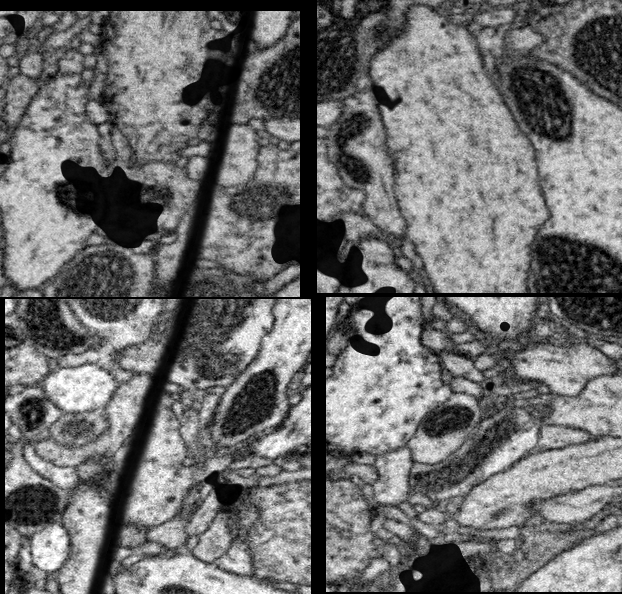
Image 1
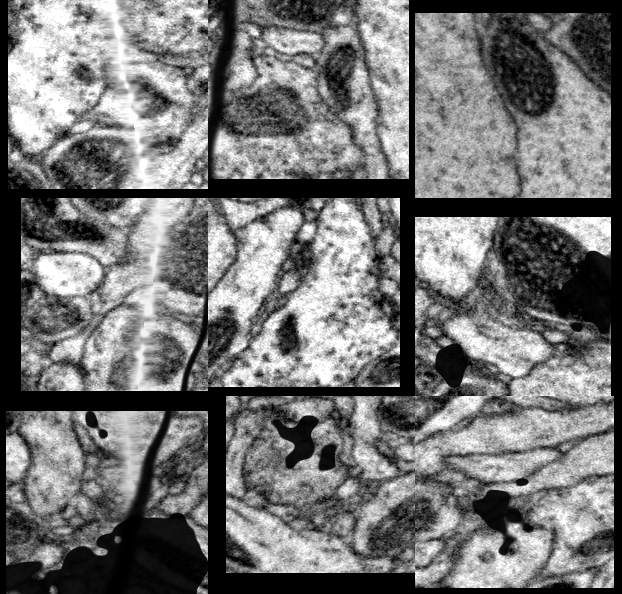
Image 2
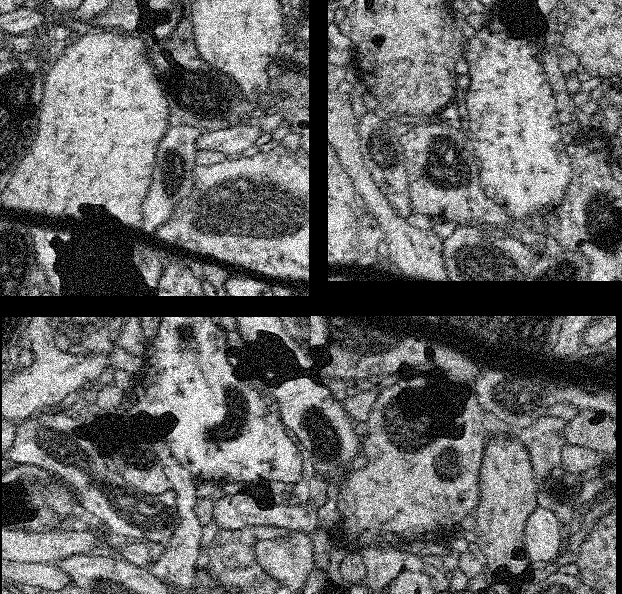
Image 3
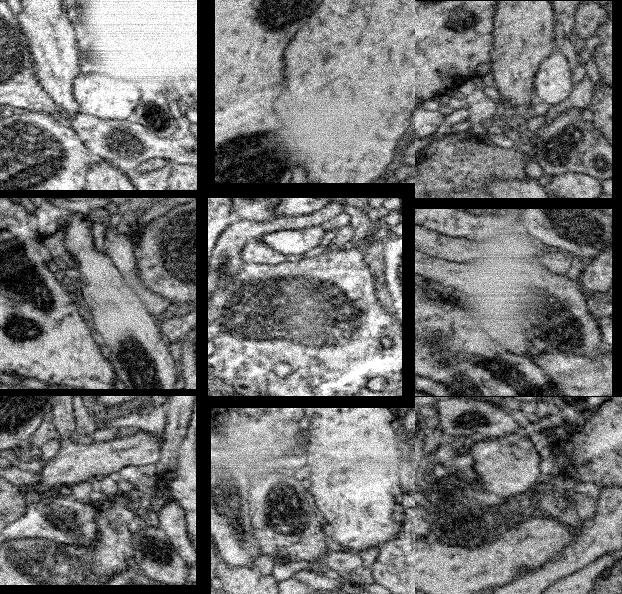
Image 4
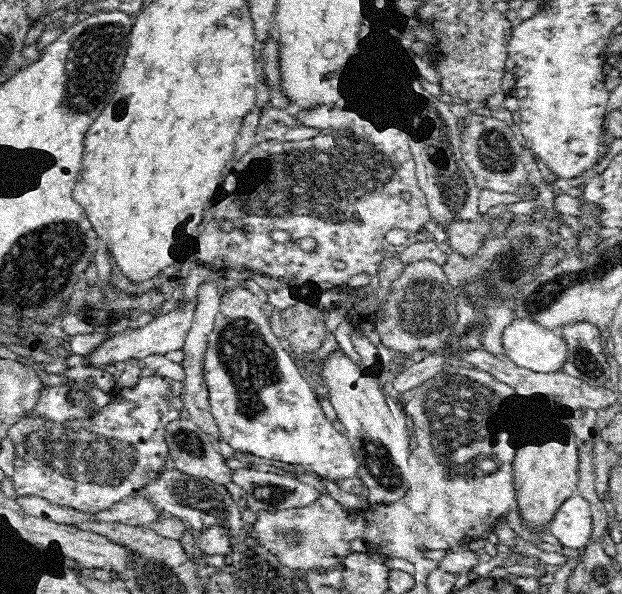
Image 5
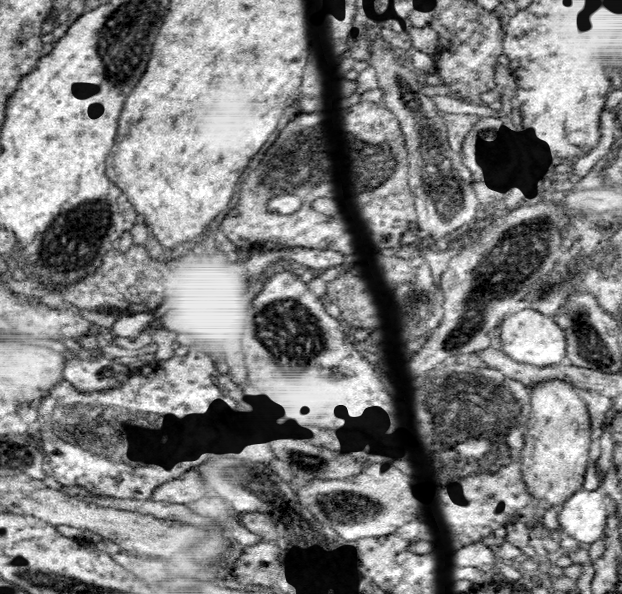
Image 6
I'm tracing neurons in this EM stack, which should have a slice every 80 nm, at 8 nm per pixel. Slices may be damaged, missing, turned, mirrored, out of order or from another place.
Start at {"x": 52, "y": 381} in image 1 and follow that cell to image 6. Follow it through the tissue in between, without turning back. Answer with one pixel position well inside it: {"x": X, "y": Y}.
{"x": 531, "y": 337}

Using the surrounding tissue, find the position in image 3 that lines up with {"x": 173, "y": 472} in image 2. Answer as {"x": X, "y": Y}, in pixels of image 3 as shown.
{"x": 355, "y": 528}

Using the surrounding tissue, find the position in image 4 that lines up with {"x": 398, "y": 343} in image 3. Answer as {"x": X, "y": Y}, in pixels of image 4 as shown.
{"x": 9, "y": 81}

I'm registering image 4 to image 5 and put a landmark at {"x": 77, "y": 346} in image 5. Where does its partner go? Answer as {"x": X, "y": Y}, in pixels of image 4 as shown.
{"x": 52, "y": 457}

